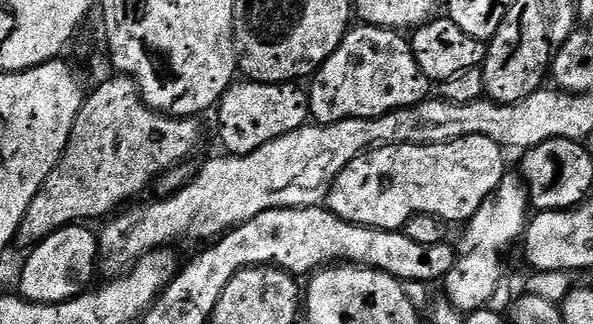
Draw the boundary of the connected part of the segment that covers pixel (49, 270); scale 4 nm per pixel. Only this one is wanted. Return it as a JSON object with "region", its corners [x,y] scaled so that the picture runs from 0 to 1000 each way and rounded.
{"region":[[[137,688],[94,710],[49,769],[44,818],[37,827],[37,923],[52,932],[110,932],[147,898],[152,861],[167,812],[165,728]]]}

